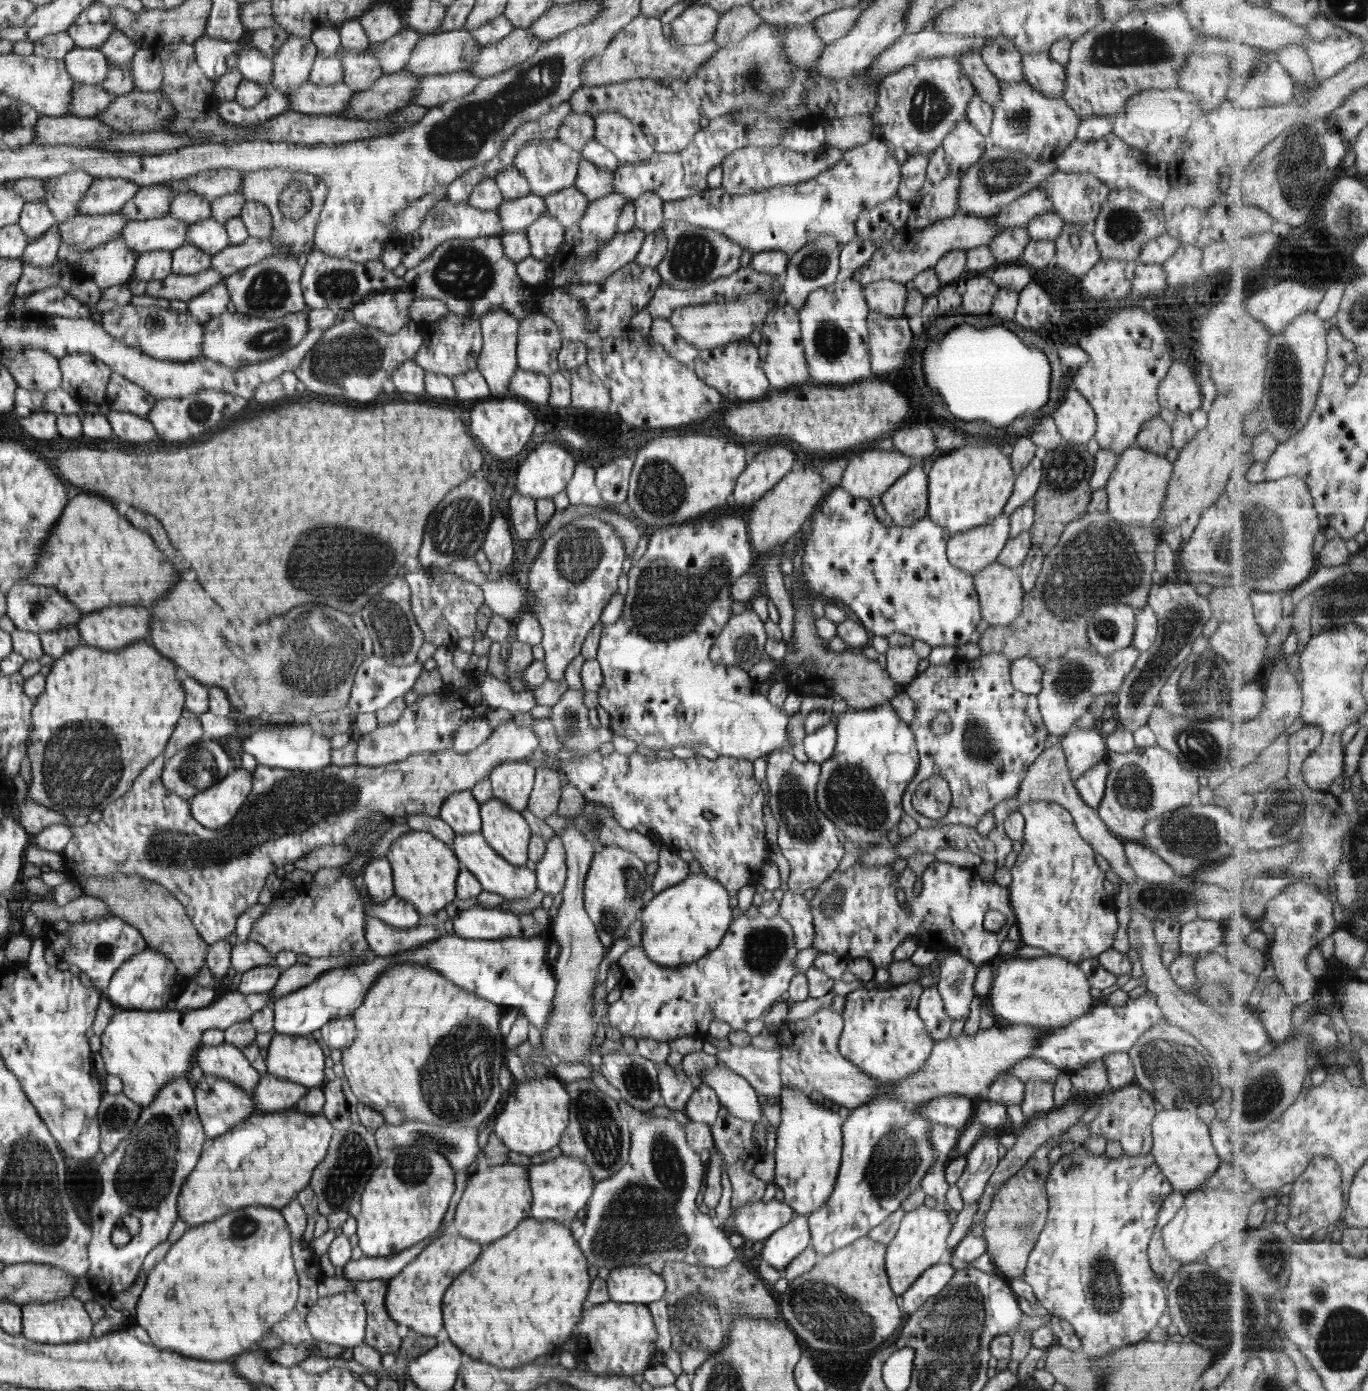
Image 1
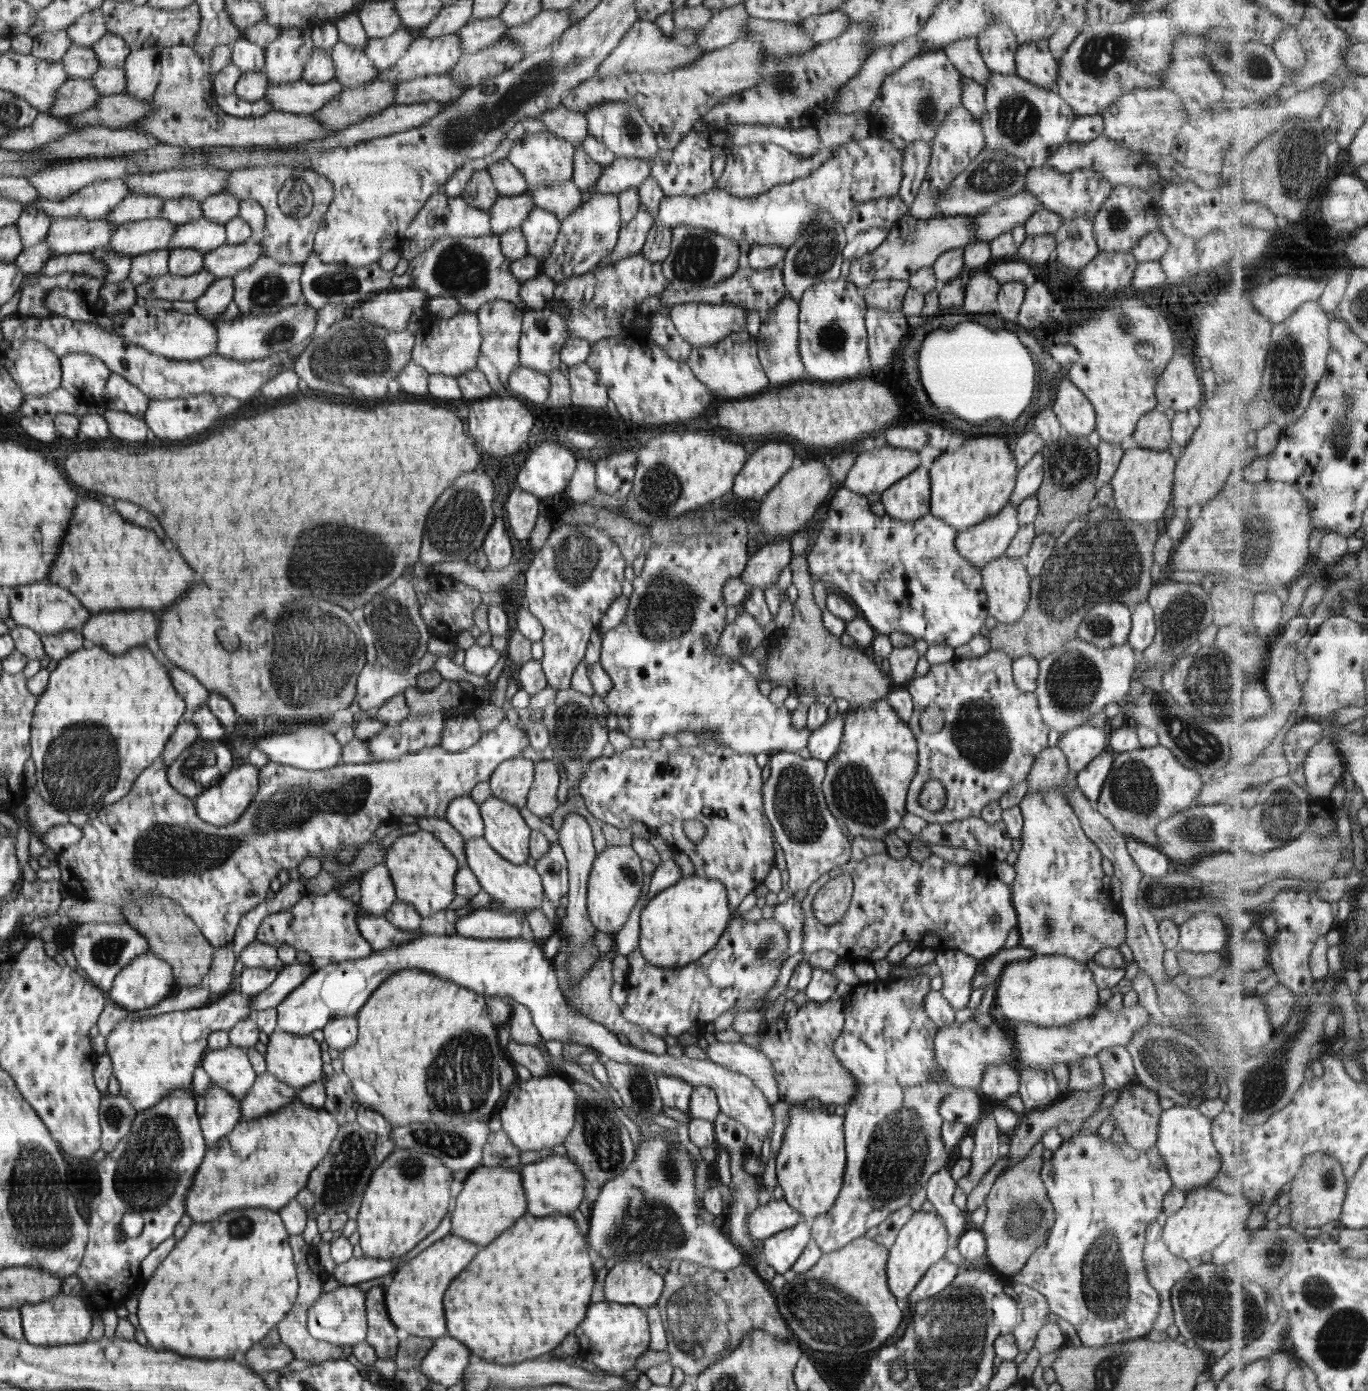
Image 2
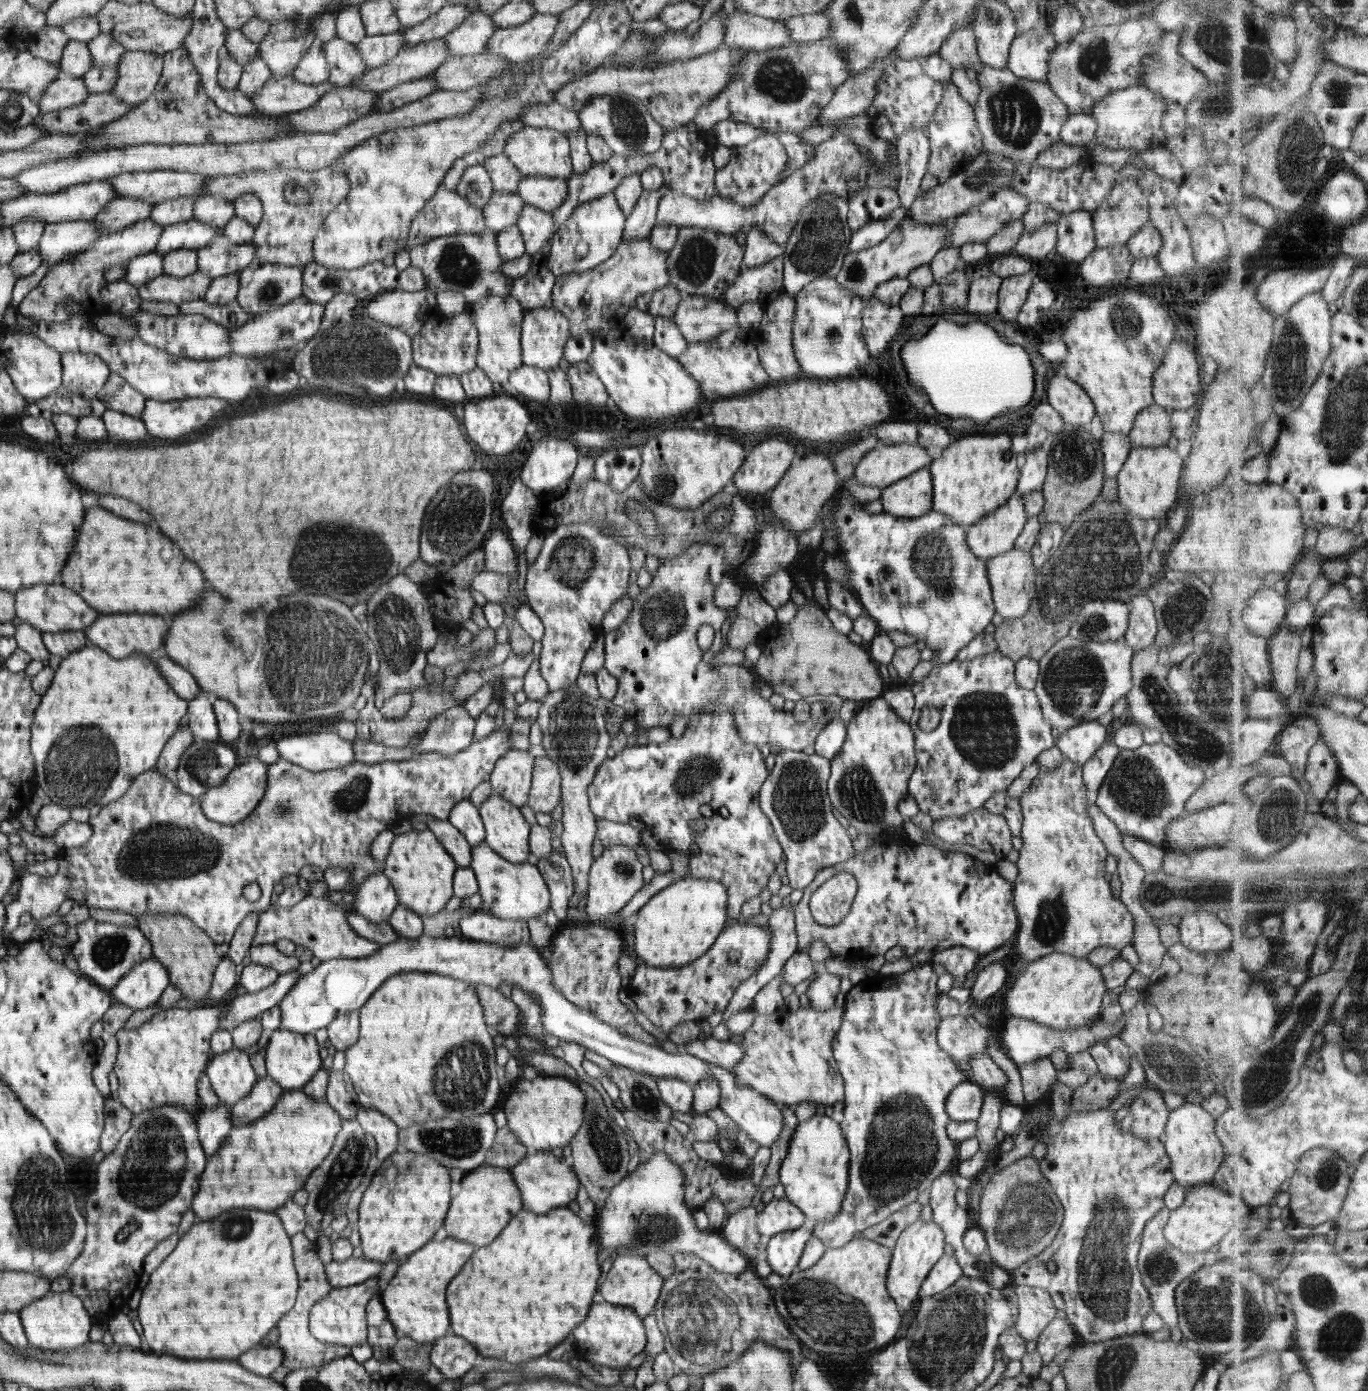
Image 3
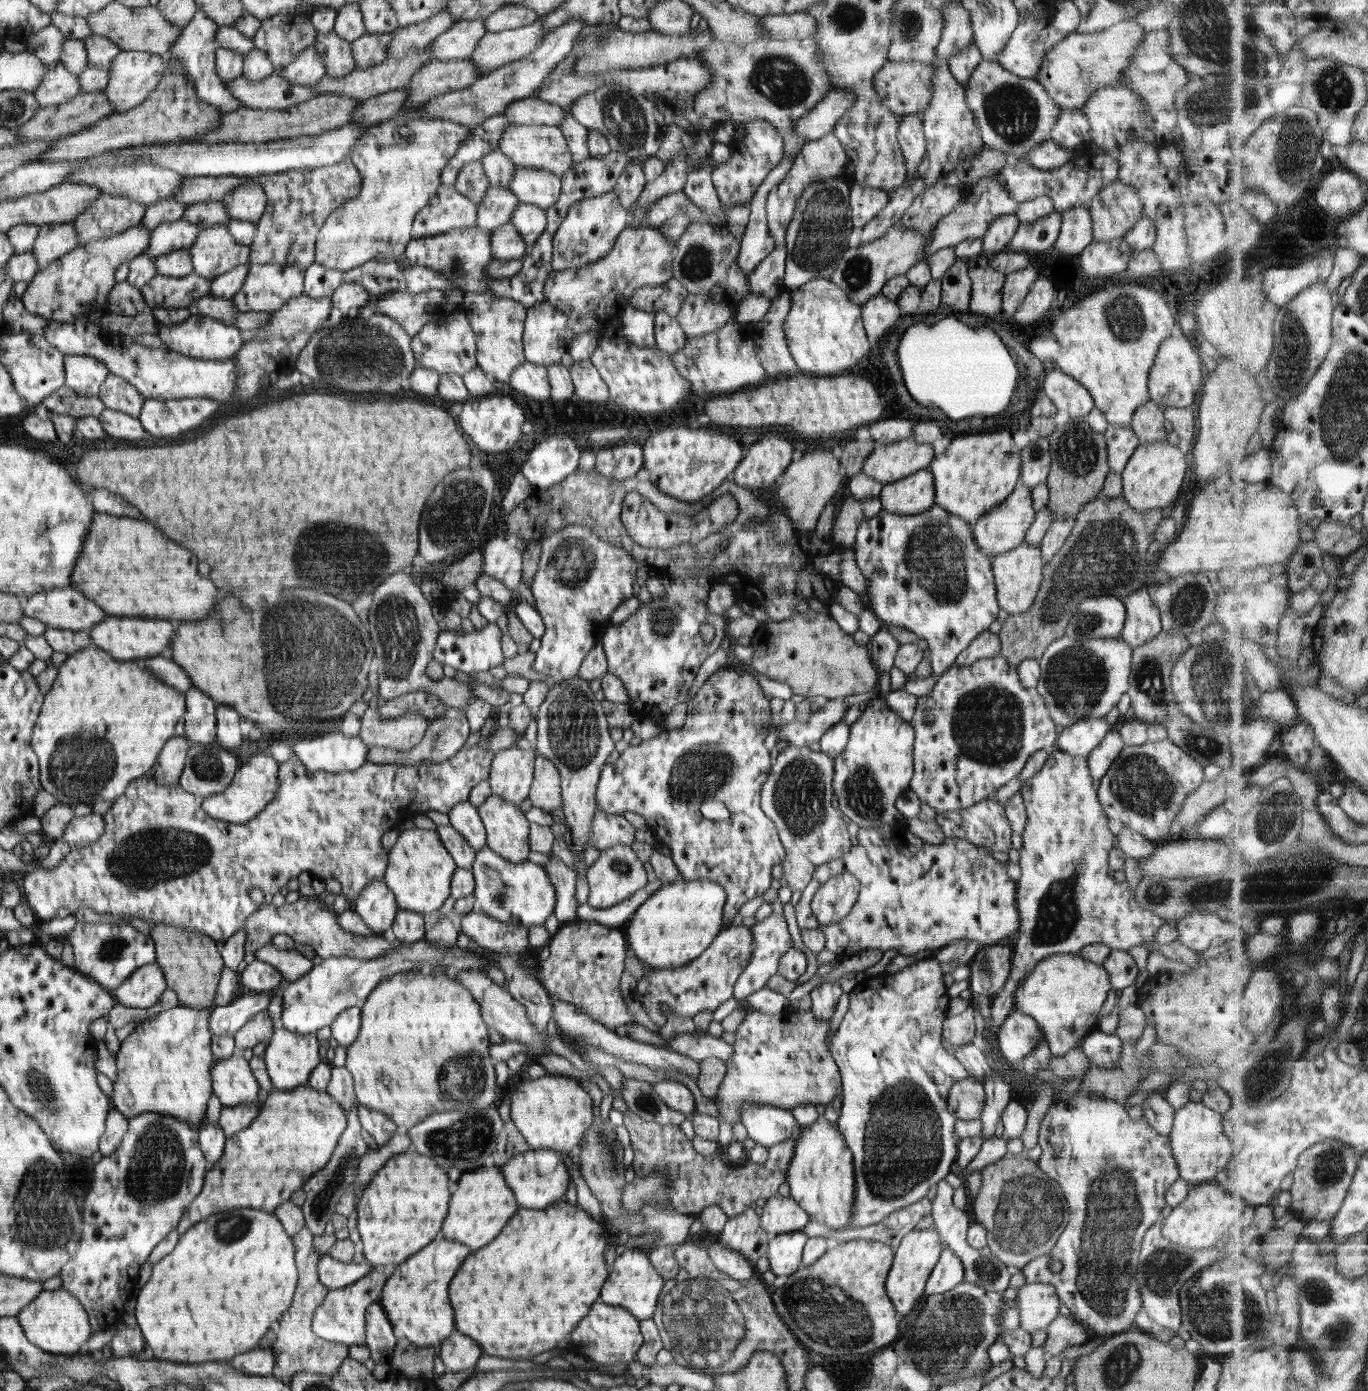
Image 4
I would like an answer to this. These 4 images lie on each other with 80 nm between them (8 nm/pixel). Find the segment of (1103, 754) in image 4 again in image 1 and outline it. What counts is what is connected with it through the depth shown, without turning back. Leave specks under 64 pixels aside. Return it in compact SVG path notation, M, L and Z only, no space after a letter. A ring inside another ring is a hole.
M1106 757L1092 769L1087 770L1075 781L1080 798L1090 807L1098 810L1105 793L1105 782L1108 778L1109 766Z

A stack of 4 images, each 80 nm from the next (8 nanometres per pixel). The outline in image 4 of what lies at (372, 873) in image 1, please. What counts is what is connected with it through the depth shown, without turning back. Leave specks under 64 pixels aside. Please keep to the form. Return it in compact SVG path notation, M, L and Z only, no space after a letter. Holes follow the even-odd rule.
M372 881L357 898L353 909L375 935L382 936L392 930L399 907L386 881Z

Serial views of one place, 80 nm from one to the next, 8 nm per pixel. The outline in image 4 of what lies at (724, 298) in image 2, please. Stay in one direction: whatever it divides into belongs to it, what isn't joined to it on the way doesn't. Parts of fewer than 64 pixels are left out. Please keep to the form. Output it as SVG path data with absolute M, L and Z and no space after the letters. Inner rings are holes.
M785 243L775 245L774 250L747 275L749 292L763 294L772 300L784 293L787 290L783 283L786 257L787 245Z

